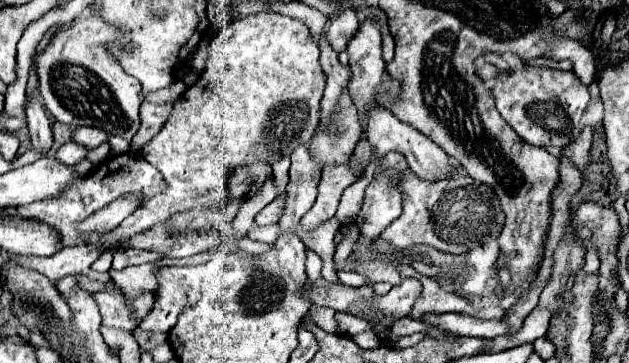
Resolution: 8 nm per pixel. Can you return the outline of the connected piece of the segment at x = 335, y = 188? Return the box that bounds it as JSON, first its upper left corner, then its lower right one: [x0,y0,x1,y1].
[301,158,357,230]

